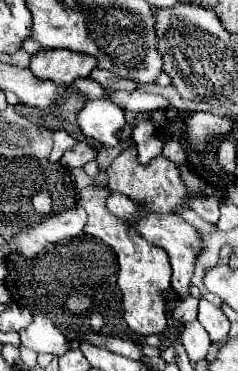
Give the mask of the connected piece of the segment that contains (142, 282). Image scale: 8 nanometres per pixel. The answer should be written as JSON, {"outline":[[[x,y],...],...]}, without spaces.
{"outline":[[[83,189],[77,193],[77,203],[89,215],[89,219],[85,223],[85,233],[111,245],[113,251],[117,253],[117,261],[119,261],[117,285],[123,296],[123,317],[129,325],[129,329],[133,329],[135,333],[143,336],[161,333],[167,326],[163,291],[167,291],[171,287],[171,263],[169,263],[165,249],[151,245],[145,237],[139,237],[139,233],[129,225],[129,221],[123,221],[121,217],[115,217],[113,213],[109,213],[109,209],[105,205],[93,203],[89,189]]]}

